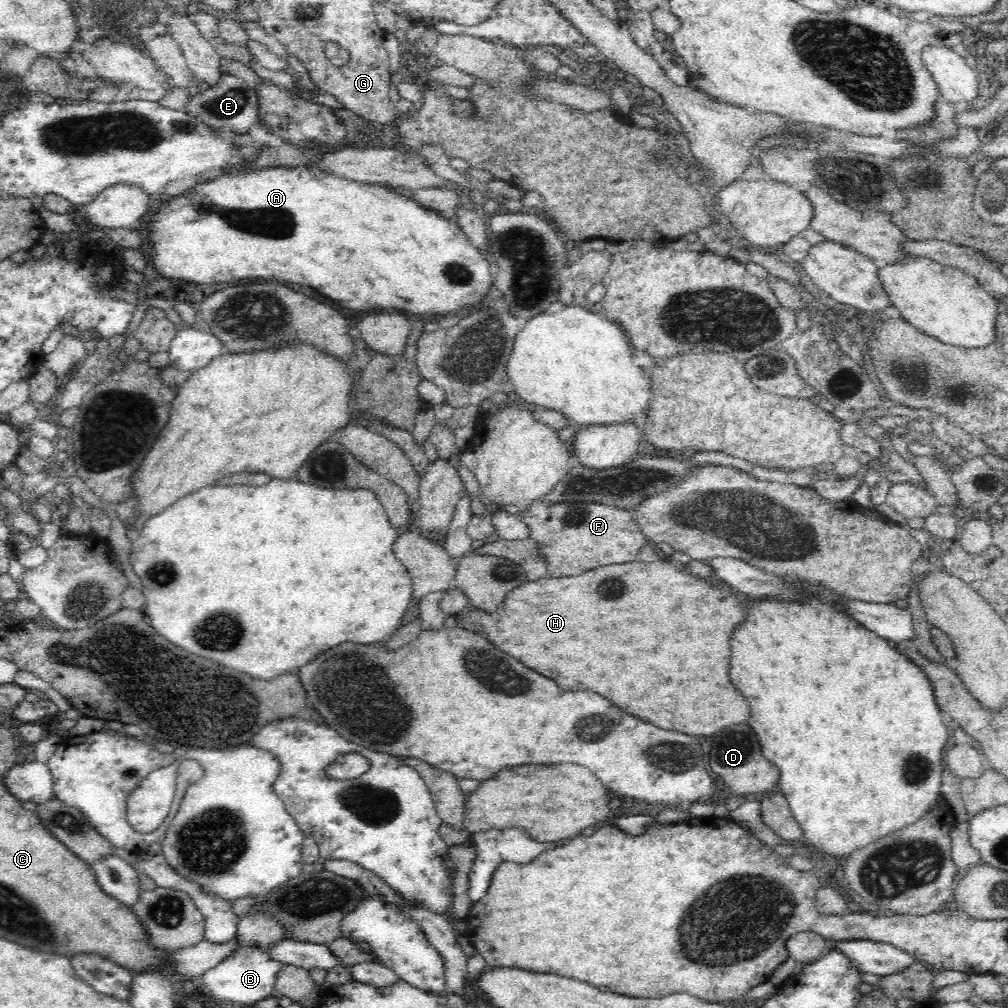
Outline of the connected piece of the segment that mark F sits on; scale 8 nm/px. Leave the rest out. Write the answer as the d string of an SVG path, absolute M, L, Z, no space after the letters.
M536 499L523 504L517 513L538 541L538 549L548 557L550 576L572 576L586 569L620 564L638 559L639 550L648 542L634 513L596 502L562 502L554 504Z

